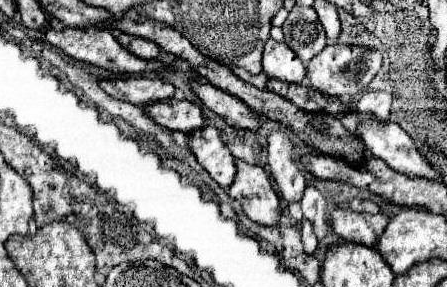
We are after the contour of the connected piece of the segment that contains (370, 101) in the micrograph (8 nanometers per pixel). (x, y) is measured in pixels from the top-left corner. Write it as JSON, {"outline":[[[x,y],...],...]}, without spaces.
{"outline":[[[368,92],[360,98],[358,110],[360,114],[372,114],[380,122],[388,122],[392,96],[388,92]]]}

